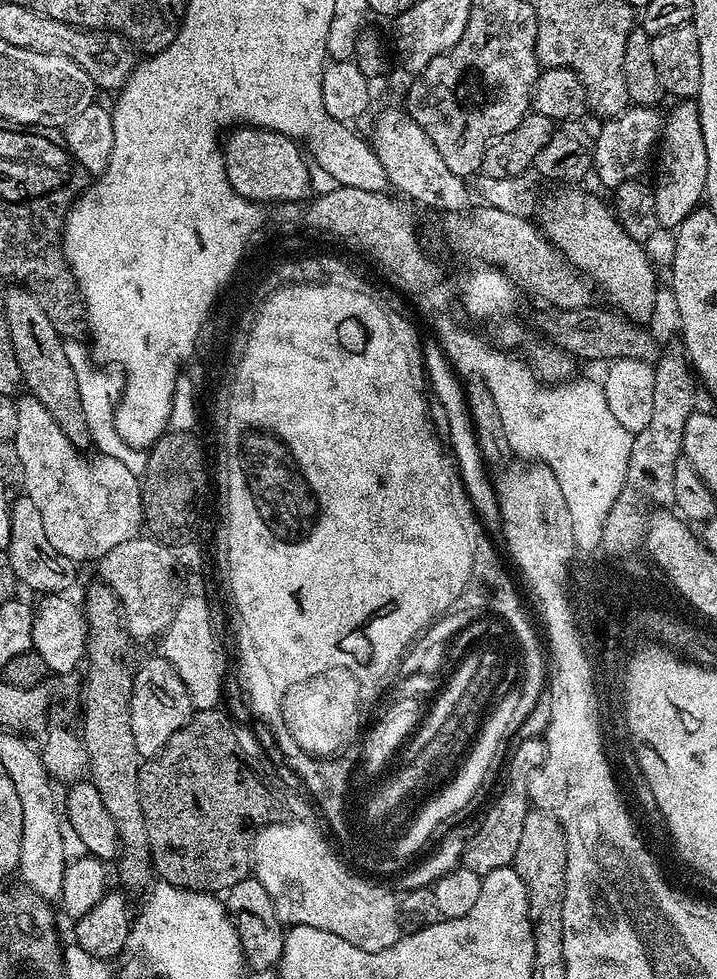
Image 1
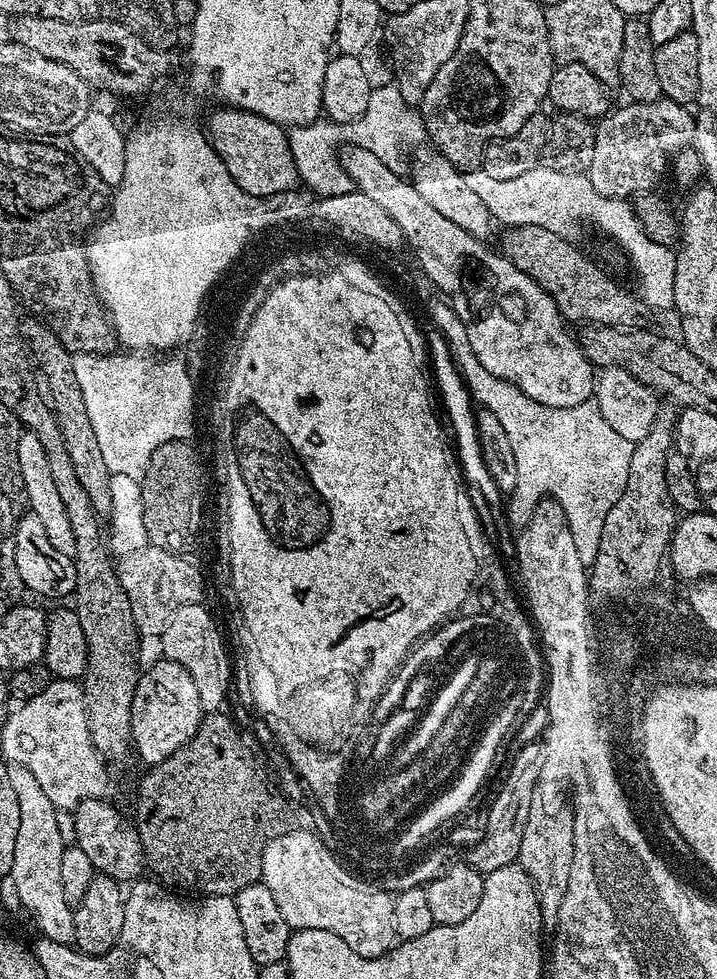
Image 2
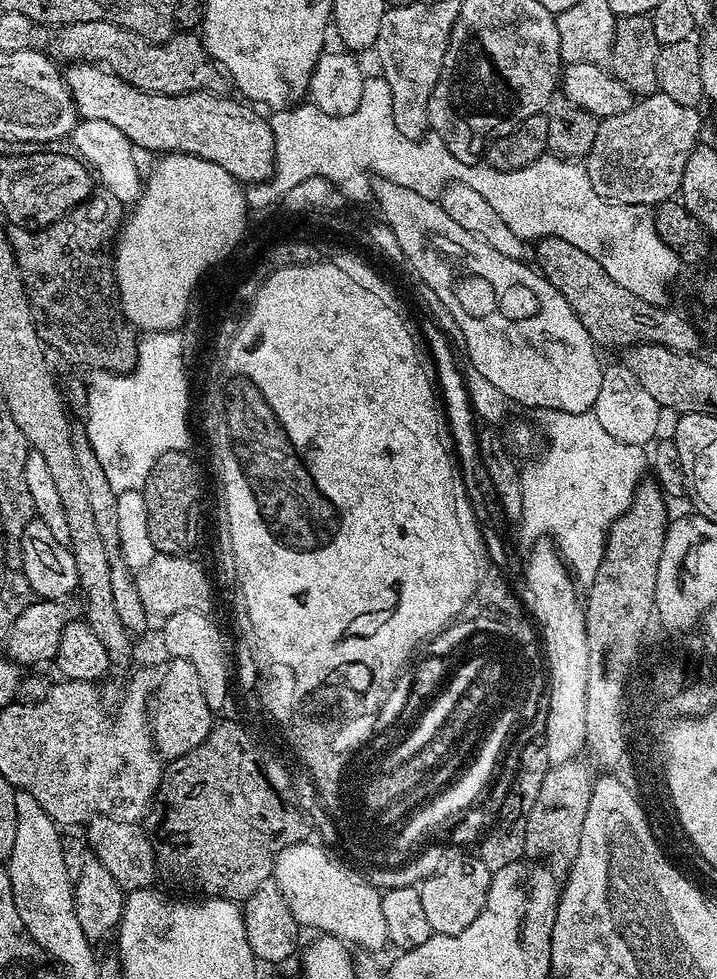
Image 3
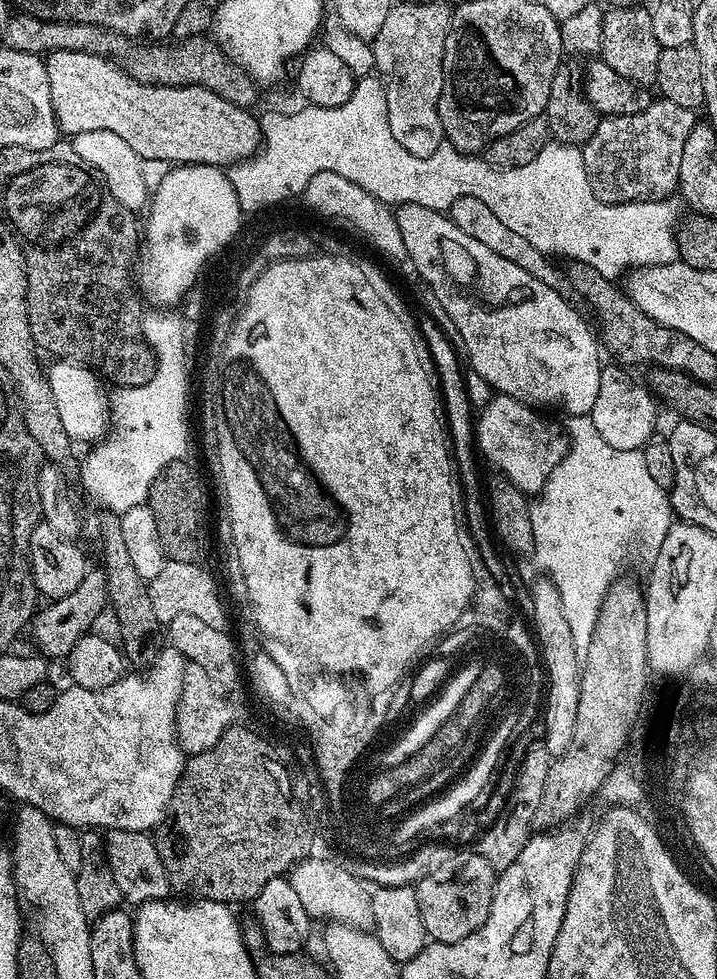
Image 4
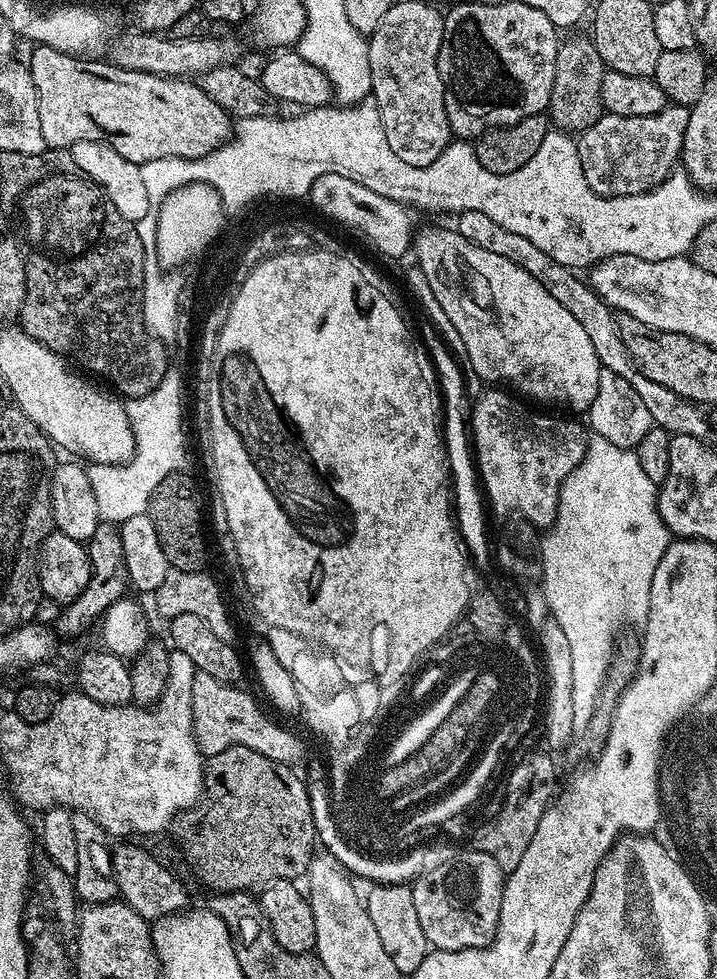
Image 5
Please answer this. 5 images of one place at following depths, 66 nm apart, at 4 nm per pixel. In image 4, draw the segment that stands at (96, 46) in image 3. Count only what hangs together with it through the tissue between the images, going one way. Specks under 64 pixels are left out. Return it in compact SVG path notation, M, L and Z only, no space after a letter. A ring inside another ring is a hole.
M200 35L173 44L173 48L168 49L160 48L164 46L154 46L152 50L138 49L132 56L132 65L127 65L126 71L138 82L166 86L197 84L226 98L226 102L234 102L234 106L246 109L253 107L258 91L256 81L224 55L215 39Z

